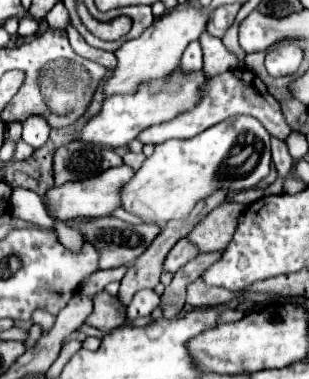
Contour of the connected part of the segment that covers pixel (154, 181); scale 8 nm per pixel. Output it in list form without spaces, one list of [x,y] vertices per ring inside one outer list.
[[[240,115],[222,121],[192,139],[170,139],[160,143],[152,157],[136,171],[122,193],[128,213],[148,221],[166,223],[186,217],[196,201],[206,199],[220,187],[242,191],[256,187],[270,173],[270,135],[254,117]]]

